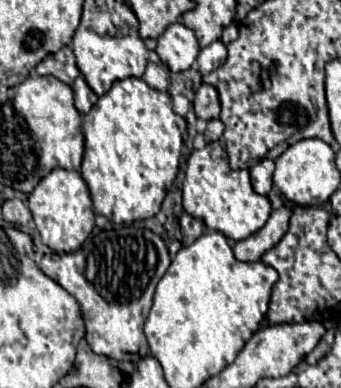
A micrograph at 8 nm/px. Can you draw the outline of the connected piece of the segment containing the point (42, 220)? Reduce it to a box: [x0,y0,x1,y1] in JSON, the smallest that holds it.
[27,167,95,253]

